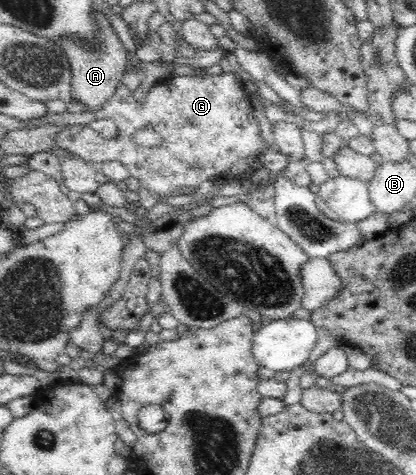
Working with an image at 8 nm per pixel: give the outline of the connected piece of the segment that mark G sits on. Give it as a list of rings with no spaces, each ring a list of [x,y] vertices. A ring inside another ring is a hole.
[[[231,70],[220,74],[205,74],[204,76],[170,77],[163,83],[154,83],[149,89],[143,104],[138,104],[132,96],[132,91],[121,83],[116,87],[112,97],[103,103],[100,114],[116,124],[116,127],[119,128],[117,136],[106,139],[92,130],[89,125],[68,126],[58,133],[58,137],[54,141],[54,149],[60,147],[60,149],[71,151],[78,158],[92,162],[95,166],[102,162],[119,161],[128,168],[132,177],[139,179],[140,187],[144,187],[156,197],[159,195],[167,196],[172,191],[184,187],[198,188],[202,181],[212,180],[219,177],[224,171],[228,171],[230,166],[239,159],[258,157],[262,151],[270,149],[270,144],[262,138],[258,120],[254,118],[252,112],[253,106],[250,96],[243,84],[236,80]],[[146,126],[154,126],[154,130],[162,134],[162,137],[164,137],[162,145],[142,147],[133,142],[131,138],[133,133]]]

